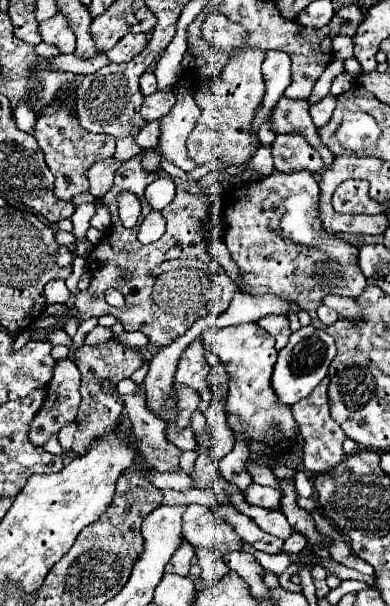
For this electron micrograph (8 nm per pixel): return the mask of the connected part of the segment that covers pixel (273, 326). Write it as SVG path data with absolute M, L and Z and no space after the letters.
M268 314L268 316L262 316L260 322L256 322L256 324L276 338L276 350L282 350L282 348L288 344L288 338L290 338L290 334L292 334L292 332L290 332L288 316Z

